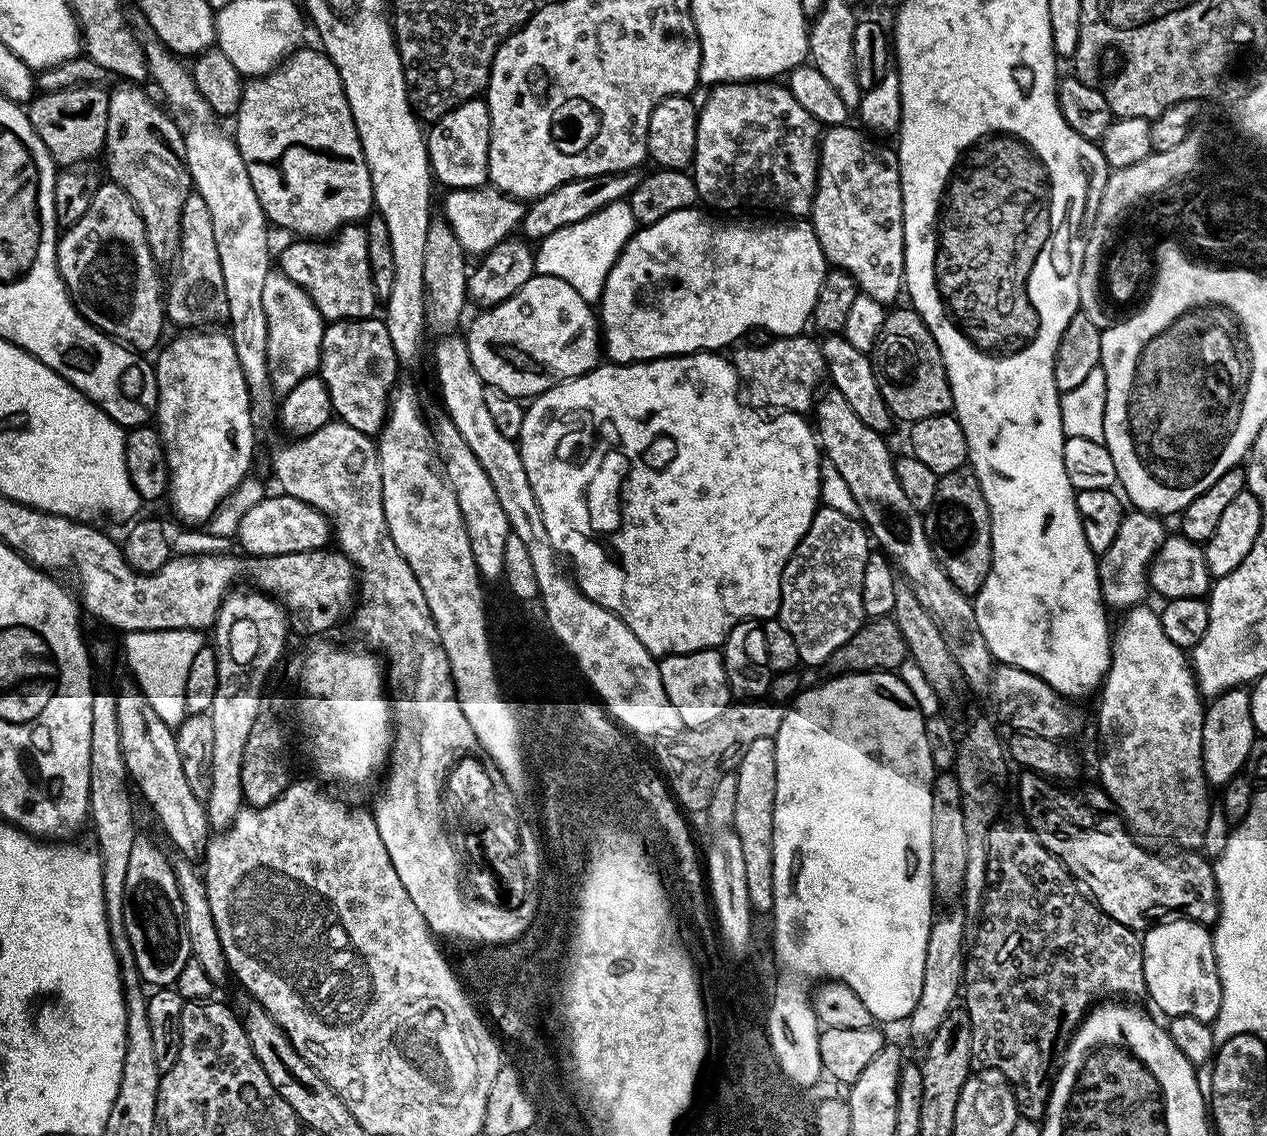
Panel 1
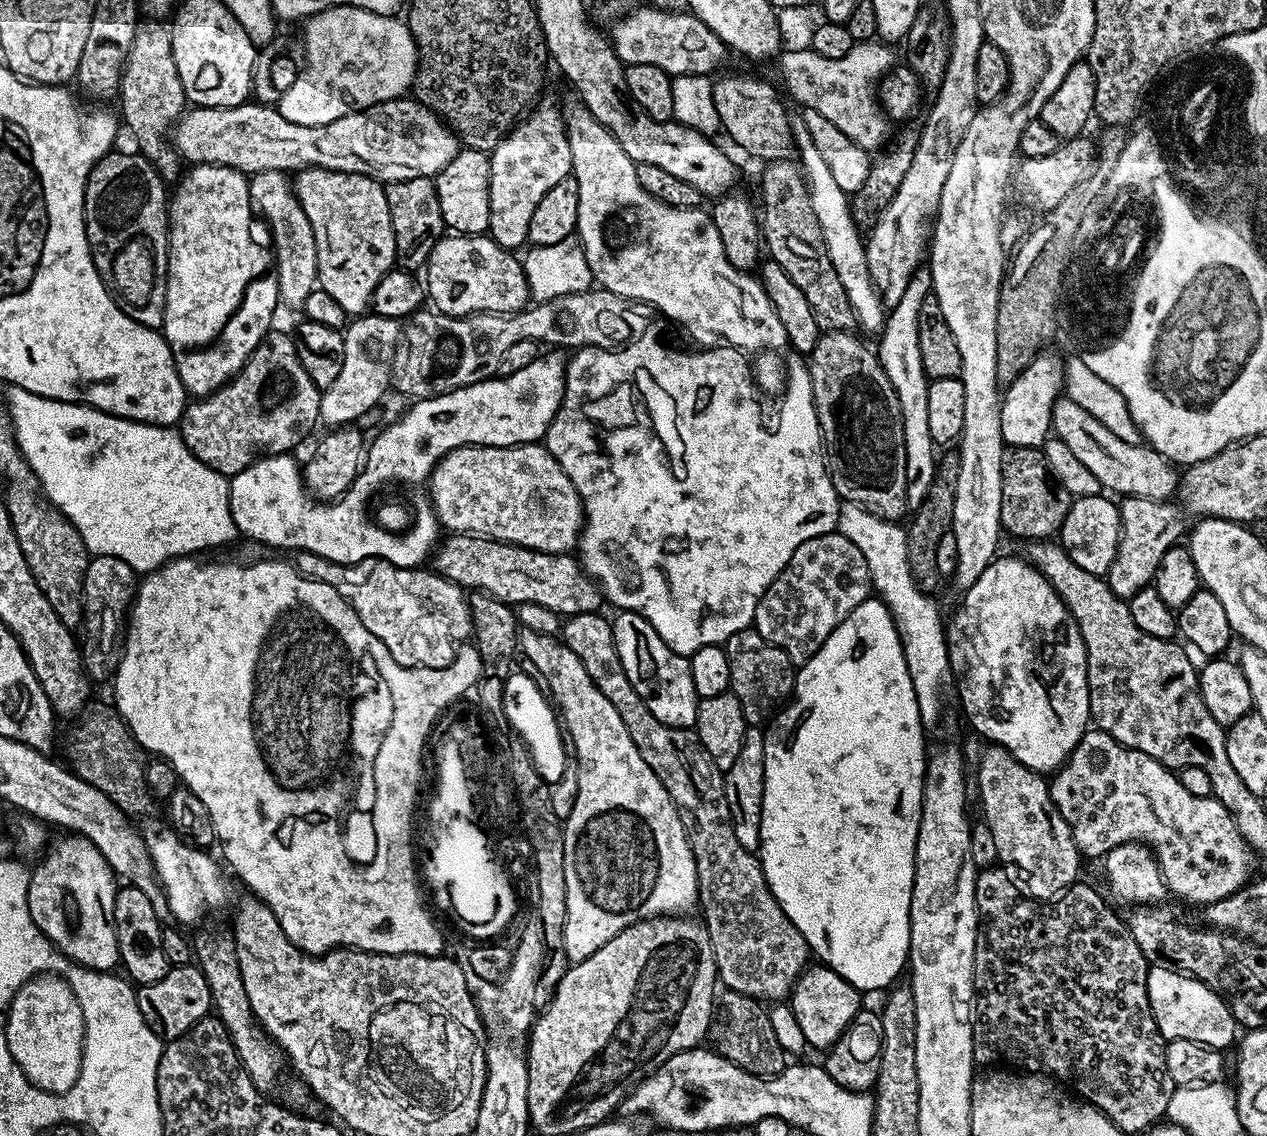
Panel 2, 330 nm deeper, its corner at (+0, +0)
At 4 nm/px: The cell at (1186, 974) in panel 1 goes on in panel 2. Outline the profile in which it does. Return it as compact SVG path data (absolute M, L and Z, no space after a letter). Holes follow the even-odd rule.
M1171 966L1149 967L1148 997L1156 1025L1165 1041L1189 1040L1224 1050L1232 1039L1237 1039L1238 1025L1224 997L1209 984L1203 984L1184 972L1177 972Z

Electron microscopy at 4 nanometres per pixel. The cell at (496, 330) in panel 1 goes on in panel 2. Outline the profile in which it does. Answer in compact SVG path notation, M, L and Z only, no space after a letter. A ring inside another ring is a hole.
M448 234L439 240L434 246L434 250L430 254L428 263L426 265L426 292L433 300L435 311L444 313L445 316L470 316L478 312L518 312L521 308L525 307L529 303L530 297L528 295L528 283L526 282L526 274L524 273L524 265L519 259L516 260L511 251L506 248L498 247L492 237L487 234L481 234L478 236L462 236L459 234Z

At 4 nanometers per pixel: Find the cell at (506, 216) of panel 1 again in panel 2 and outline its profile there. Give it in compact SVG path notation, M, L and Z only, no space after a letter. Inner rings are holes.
M361 314L343 329L344 357L337 380L320 393L319 423L329 429L352 426L387 392L392 382L392 358L400 341L401 321L375 314ZM352 324L352 325L351 325Z

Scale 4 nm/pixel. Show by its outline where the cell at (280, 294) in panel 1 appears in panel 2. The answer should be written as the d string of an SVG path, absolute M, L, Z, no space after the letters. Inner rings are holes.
M274 170L251 173L248 189L252 211L268 225L272 233L271 249L280 304L289 304L296 310L303 309L307 296L318 287L318 254L314 230L310 230L310 218L306 218L306 210L302 210L298 202L293 181L285 173Z

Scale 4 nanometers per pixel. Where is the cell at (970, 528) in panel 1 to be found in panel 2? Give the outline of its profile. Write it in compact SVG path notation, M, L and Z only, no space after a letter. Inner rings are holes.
M1014 448L1004 462L1000 527L1023 542L1044 542L1055 537L1066 518L1073 497L1052 477L1043 451L1039 448Z

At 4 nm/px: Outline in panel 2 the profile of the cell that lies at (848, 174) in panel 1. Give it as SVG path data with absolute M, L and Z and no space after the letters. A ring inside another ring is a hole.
M724 76L712 85L714 110L718 110L721 129L725 133L728 131L729 138L742 151L757 156L763 162L787 160L794 152L790 112L784 109L781 93L773 84L767 84L756 76Z

